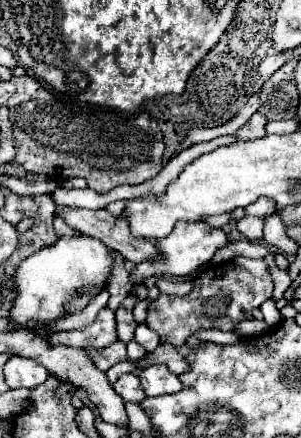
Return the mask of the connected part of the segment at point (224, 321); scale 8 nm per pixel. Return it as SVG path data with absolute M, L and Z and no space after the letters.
M235 257L219 265L211 265L199 273L193 281L193 291L185 297L161 293L149 307L147 327L159 333L161 341L179 347L191 337L197 329L221 329L233 331L237 323L251 319L251 311L261 307L273 295L273 279L265 267L263 259Z

